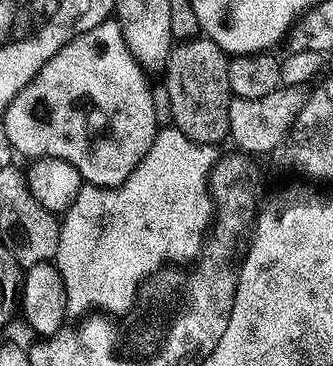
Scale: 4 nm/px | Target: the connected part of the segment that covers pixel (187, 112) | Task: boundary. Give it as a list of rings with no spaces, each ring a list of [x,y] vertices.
[[[199,34],[197,36],[191,37],[189,40],[177,41],[171,47],[170,57],[166,60],[166,67],[164,69],[164,75],[166,75],[166,100],[170,103],[170,116],[172,119],[173,127],[178,128],[182,131],[184,135],[187,136],[192,142],[197,144],[213,144],[215,146],[221,145],[221,140],[224,141],[229,137],[230,127],[228,126],[228,106],[230,105],[232,99],[232,93],[230,87],[228,86],[228,66],[230,65],[228,59],[228,53],[225,52],[220,46],[216,46],[216,42],[212,42],[204,34]]]

